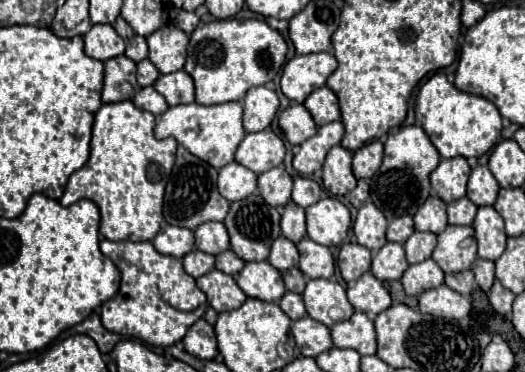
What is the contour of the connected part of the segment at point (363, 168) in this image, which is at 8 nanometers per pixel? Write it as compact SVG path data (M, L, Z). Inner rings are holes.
M380 140L364 144L360 150L354 152L354 160L352 160L354 176L358 180L360 178L370 178L380 168L382 156L384 156L384 148L382 148Z

